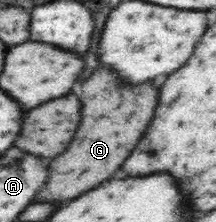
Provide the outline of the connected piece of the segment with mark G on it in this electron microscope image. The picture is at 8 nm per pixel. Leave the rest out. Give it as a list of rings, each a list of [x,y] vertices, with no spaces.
[[[109,69],[95,71],[89,79],[83,81],[81,87],[83,87],[83,93],[81,93],[79,129],[73,141],[69,143],[69,149],[65,149],[63,155],[47,161],[49,181],[35,195],[35,201],[39,203],[67,201],[67,199],[79,197],[81,193],[109,179],[109,175],[113,175],[129,157],[129,153],[135,149],[157,105],[157,89],[151,83],[135,85],[135,87],[121,85]]]

